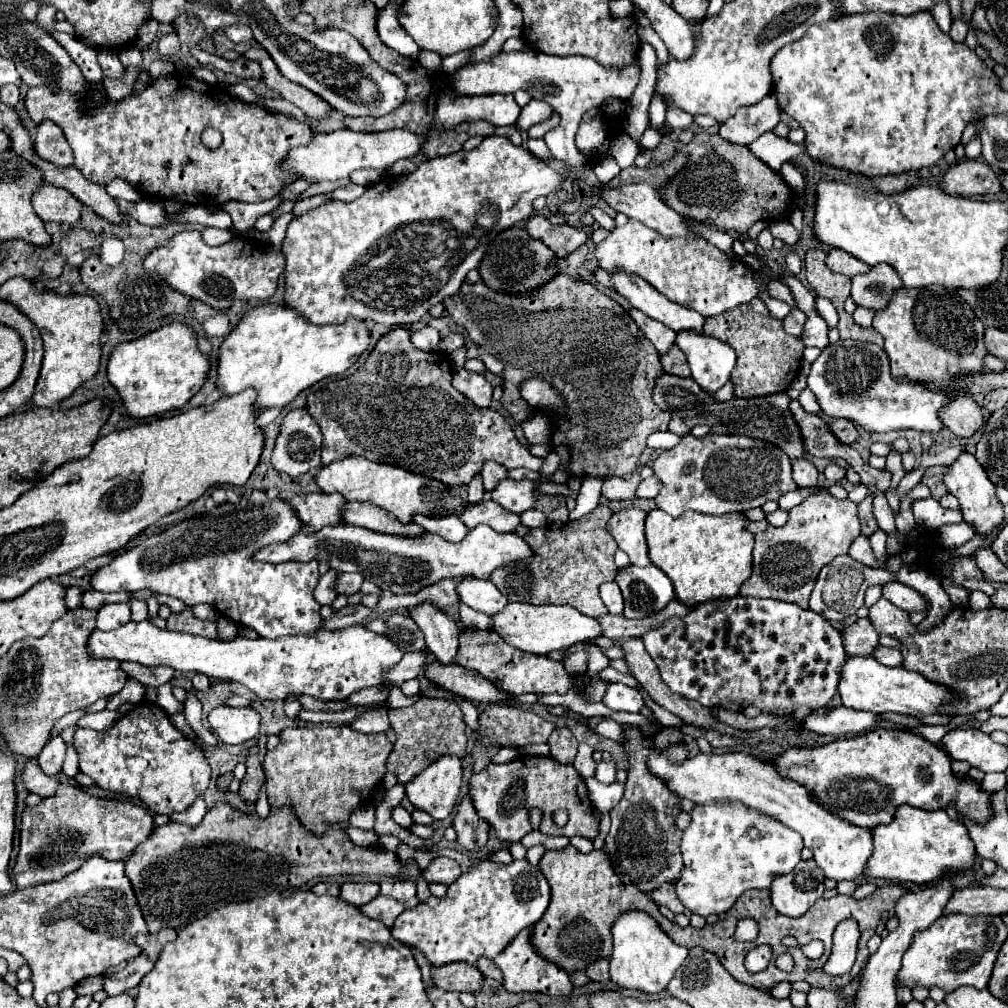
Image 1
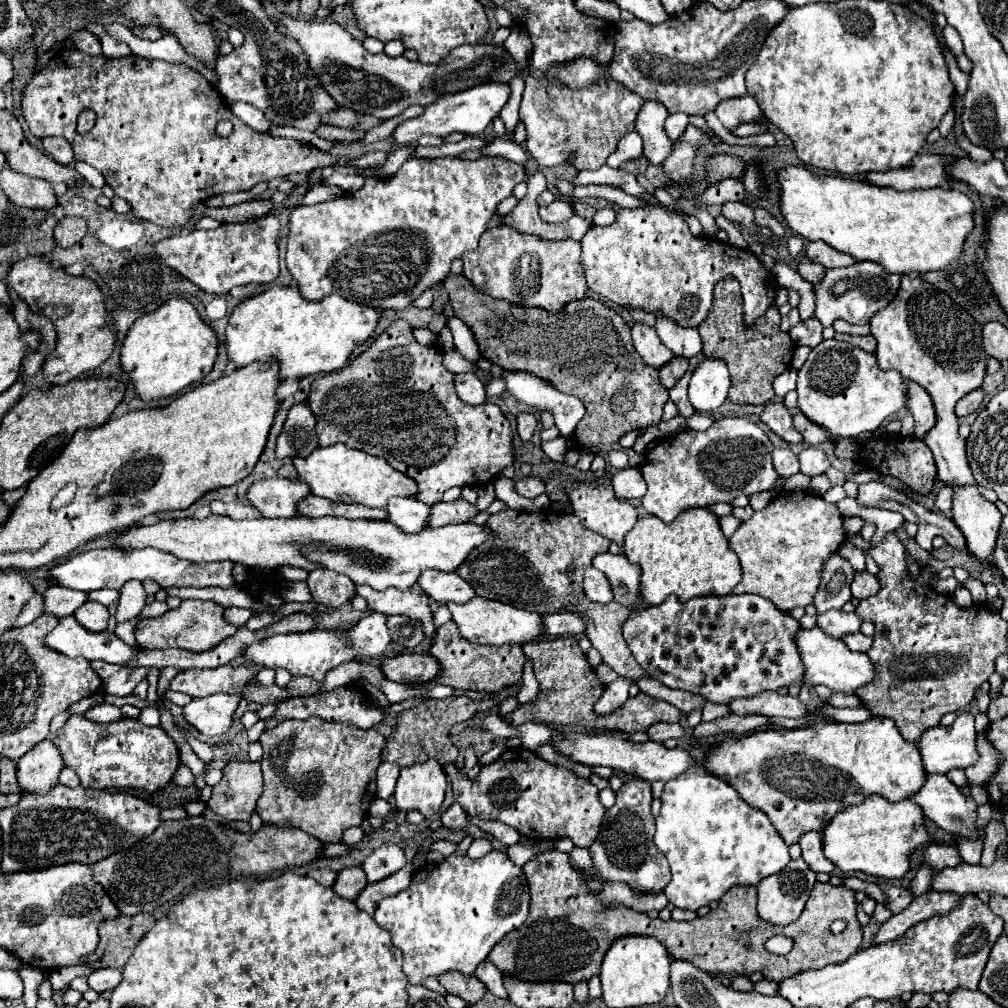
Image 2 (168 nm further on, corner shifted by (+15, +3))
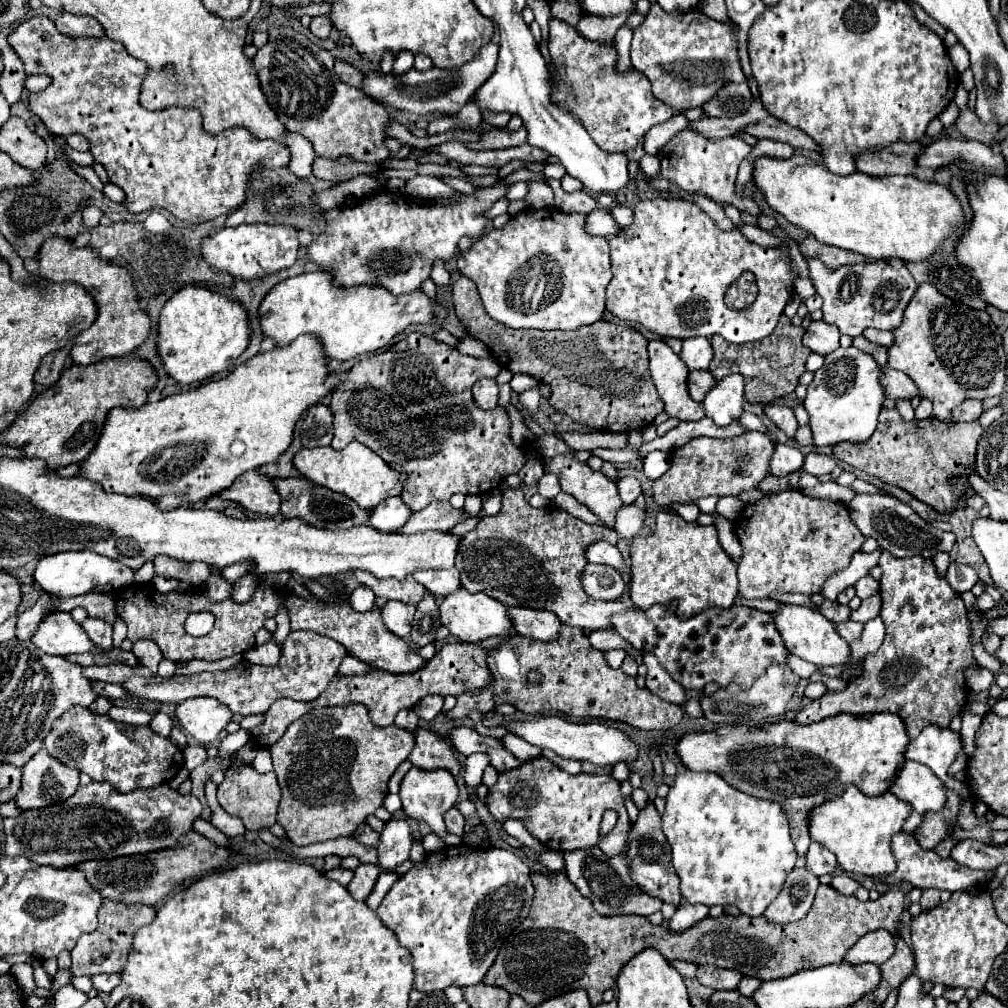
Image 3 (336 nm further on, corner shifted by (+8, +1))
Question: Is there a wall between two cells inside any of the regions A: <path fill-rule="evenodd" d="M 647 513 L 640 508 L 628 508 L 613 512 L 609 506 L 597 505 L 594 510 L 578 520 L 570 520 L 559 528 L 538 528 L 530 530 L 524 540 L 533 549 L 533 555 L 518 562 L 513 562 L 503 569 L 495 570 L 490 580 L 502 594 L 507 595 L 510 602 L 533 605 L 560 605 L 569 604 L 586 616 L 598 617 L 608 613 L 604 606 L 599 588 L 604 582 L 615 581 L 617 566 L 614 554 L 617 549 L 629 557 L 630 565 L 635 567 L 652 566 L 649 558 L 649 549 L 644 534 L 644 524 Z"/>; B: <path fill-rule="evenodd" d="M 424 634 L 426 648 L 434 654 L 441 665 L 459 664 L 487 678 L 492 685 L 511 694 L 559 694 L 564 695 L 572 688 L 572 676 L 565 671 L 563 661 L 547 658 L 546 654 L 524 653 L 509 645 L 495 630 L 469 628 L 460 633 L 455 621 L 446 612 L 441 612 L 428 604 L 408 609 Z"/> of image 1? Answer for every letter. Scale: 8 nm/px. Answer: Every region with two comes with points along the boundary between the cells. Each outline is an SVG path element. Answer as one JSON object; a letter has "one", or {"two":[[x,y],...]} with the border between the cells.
{"A":{"two":[[614,512],[606,523],[606,529],[618,548]]},"B":{"two":[[460,633],[458,636],[456,662]]}}

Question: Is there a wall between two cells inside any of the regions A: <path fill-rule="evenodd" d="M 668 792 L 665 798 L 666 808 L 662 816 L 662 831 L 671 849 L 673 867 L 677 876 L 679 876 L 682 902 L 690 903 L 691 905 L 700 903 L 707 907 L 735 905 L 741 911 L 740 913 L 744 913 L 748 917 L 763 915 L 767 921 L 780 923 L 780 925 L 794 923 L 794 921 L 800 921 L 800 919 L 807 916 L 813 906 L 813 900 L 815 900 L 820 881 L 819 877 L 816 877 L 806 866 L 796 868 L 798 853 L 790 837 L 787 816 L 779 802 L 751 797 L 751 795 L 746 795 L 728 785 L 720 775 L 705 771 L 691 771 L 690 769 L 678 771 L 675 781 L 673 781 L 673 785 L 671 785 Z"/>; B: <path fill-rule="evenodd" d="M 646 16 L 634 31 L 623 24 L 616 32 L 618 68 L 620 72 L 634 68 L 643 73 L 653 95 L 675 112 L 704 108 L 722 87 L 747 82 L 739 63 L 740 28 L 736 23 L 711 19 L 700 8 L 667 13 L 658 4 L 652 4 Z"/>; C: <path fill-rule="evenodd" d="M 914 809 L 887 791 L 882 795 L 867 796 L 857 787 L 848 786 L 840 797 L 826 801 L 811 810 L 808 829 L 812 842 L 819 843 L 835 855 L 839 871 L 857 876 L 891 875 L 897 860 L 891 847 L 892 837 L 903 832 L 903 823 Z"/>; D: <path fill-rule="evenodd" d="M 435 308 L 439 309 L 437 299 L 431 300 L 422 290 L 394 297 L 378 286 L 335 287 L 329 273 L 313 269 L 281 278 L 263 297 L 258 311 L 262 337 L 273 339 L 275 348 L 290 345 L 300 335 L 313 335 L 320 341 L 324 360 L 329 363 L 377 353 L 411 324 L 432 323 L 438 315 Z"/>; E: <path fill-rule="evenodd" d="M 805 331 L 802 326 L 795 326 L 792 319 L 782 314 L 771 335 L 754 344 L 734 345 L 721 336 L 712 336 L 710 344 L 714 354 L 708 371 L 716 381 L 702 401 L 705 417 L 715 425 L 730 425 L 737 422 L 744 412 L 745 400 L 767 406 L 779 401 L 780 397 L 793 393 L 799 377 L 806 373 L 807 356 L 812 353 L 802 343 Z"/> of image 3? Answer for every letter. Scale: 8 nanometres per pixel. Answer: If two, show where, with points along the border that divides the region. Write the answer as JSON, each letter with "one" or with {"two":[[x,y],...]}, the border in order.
{"A":{"two":[[795,868],[787,875],[778,893],[762,914]]},"B":{"two":[[632,31],[629,45],[629,60],[633,67]]},"C":"one","D":"one","E":{"two":[[716,380],[721,379],[726,374],[739,373],[743,378],[743,396],[746,399]]}}

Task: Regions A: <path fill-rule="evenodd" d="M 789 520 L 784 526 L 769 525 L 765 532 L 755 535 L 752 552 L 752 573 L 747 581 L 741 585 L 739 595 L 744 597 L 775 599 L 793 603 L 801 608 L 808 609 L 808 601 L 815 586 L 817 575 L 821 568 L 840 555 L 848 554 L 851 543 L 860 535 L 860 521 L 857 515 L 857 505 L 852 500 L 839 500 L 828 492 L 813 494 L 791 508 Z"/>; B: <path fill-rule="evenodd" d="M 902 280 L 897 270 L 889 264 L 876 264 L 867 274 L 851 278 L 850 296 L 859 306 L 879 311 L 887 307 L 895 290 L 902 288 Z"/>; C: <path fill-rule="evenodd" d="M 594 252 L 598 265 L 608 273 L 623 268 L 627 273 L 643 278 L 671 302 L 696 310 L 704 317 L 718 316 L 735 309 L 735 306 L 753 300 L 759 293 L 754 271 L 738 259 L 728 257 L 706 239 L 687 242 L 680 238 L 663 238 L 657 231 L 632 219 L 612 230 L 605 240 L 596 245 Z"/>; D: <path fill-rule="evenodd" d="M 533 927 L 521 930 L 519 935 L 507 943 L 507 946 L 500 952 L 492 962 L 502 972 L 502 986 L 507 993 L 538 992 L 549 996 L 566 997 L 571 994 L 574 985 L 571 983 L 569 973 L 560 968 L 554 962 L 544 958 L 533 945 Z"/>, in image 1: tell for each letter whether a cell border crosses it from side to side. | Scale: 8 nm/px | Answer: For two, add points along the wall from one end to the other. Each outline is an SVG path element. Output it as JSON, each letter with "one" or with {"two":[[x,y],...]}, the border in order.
{"A":"one","B":"one","C":"one","D":"one"}

